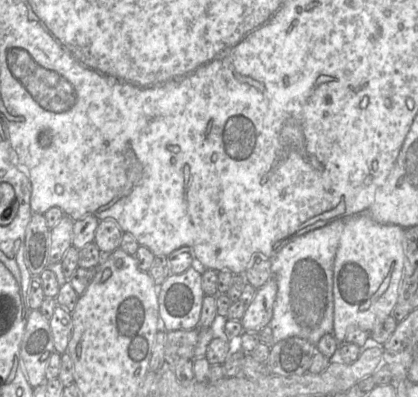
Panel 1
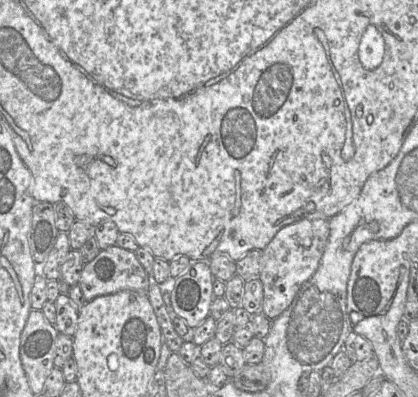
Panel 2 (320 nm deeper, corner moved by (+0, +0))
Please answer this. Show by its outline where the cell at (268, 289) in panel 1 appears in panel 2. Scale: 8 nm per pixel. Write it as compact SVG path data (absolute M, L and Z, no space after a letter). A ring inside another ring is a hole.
M301 219L281 228L262 251L258 278L263 284L262 312L270 320L277 318L292 303L302 284L317 270L329 238L327 219Z

